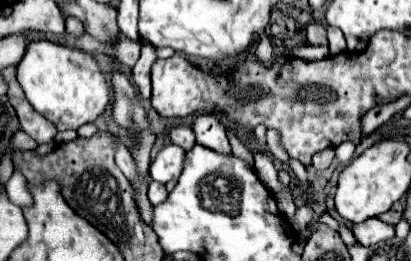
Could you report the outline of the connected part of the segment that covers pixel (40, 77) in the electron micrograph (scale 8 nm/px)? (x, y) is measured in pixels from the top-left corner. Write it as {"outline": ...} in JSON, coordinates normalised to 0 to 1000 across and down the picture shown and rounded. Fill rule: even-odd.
{"outline":[[[78,153],[39,261],[44,322],[78,414],[141,498],[190,498],[200,475],[229,467],[268,391],[263,284],[243,268],[238,238],[219,207],[190,184],[141,176],[127,153]]]}

